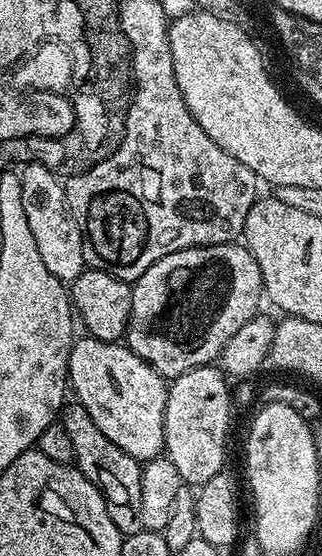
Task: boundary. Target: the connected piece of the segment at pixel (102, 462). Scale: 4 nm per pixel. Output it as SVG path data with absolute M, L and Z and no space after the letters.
M76 402L64 405L59 416L59 423L67 430L67 438L71 438L73 451L72 463L100 490L107 506L107 514L111 514L111 522L125 536L142 531L139 518L139 498L141 497L141 465L127 450L119 450L95 422L91 422L91 414L87 414L84 406Z

